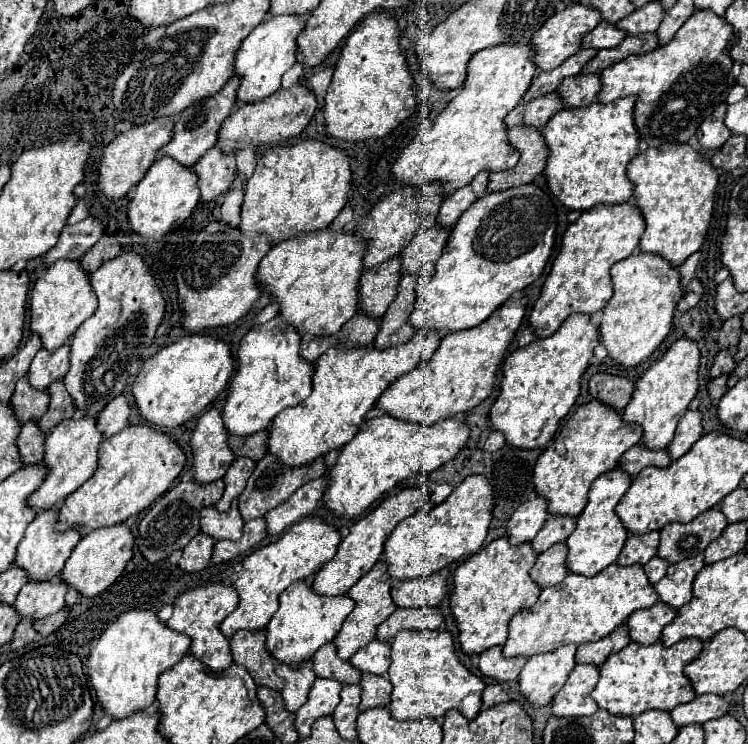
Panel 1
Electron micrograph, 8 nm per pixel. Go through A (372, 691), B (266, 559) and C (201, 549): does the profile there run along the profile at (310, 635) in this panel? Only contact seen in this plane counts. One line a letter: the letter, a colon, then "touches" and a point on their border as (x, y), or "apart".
A: apart
B: touches (278, 600)
C: apart

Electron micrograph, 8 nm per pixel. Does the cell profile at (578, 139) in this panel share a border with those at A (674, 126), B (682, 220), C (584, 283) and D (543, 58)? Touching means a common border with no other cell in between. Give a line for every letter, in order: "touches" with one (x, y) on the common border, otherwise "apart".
A: touches (633, 110)
B: touches (628, 178)
C: touches (606, 205)
D: apart

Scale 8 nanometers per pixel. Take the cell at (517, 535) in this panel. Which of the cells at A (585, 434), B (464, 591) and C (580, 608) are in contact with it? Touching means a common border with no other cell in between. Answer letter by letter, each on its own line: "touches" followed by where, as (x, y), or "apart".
A: touches (546, 503)
B: touches (515, 545)
C: apart

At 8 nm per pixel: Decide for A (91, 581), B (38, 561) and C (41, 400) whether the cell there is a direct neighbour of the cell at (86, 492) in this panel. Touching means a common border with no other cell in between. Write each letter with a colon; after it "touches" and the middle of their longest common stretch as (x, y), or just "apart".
A: touches (103, 527)
B: touches (66, 530)
C: apart

